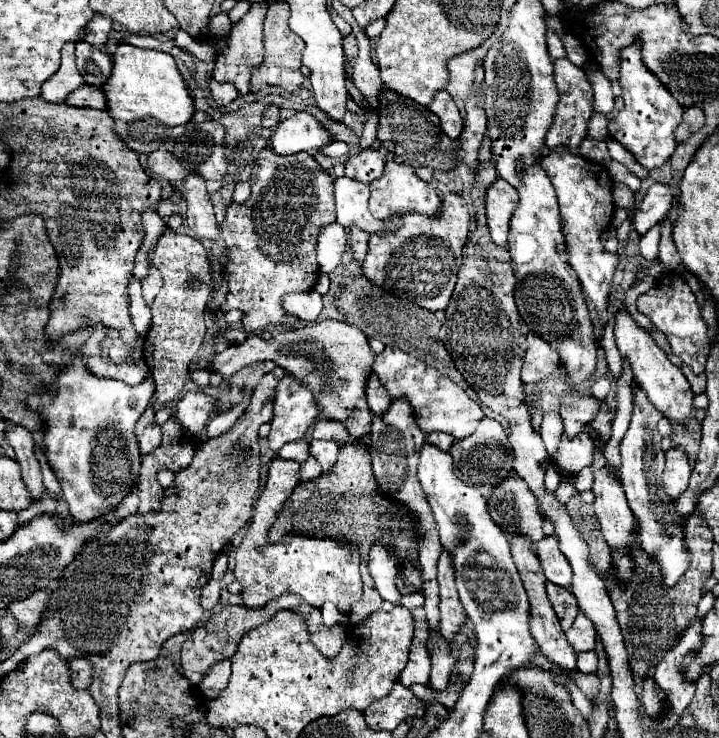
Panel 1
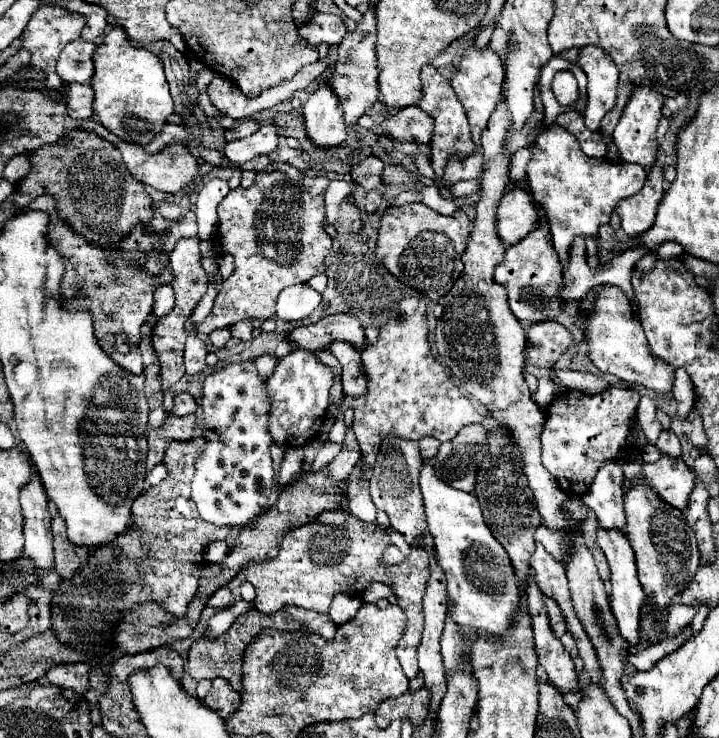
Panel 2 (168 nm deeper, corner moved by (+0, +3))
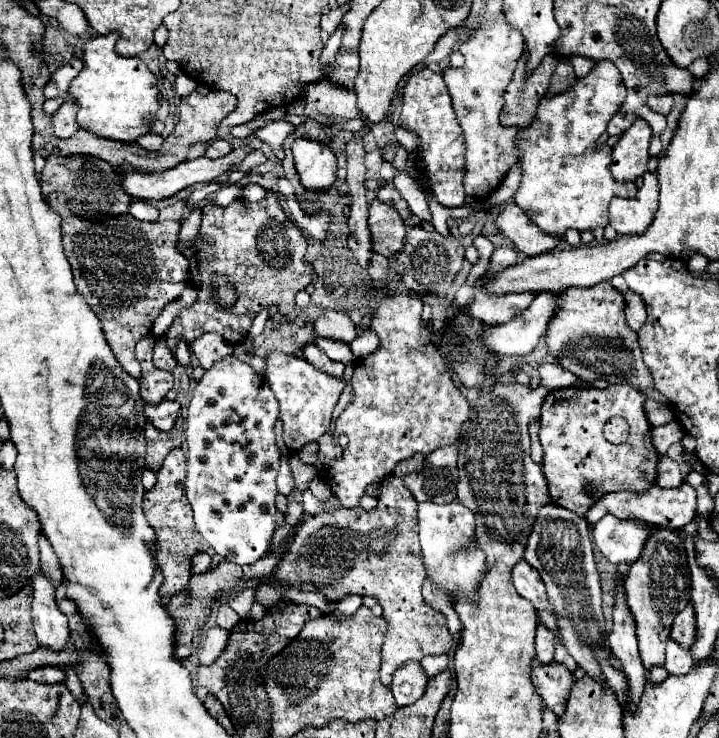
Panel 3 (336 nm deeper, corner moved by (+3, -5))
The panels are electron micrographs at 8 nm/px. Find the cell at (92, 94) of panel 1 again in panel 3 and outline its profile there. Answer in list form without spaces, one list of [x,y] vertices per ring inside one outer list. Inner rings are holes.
[[[65,100],[65,104],[57,110],[57,114],[53,116],[53,132],[57,138],[71,138],[79,130],[75,122],[77,110],[79,106],[73,100]]]

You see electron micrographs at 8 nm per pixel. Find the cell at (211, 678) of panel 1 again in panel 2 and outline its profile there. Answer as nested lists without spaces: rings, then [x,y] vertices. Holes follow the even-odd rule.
[[[214,678],[212,680],[212,690],[206,694],[204,704],[218,712],[222,718],[232,714],[238,704],[240,704],[240,694],[232,688],[232,684],[226,678]]]

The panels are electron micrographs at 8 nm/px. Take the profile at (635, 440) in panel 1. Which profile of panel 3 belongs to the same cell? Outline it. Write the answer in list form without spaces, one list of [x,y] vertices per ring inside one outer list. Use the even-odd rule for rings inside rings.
[[[665,528],[653,530],[651,538],[643,546],[639,560],[629,564],[629,574],[625,576],[627,606],[635,620],[639,654],[645,670],[665,664],[665,644],[669,640],[673,618],[689,604],[689,594],[691,594],[691,572],[687,568],[687,554],[683,548],[683,540],[673,530]]]

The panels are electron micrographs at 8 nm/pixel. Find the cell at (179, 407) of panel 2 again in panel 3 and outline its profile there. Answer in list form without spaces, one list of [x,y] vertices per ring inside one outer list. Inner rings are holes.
[[[163,400],[157,406],[145,404],[145,416],[159,430],[171,430],[177,416],[179,416],[179,410],[181,410],[181,406],[175,400]]]

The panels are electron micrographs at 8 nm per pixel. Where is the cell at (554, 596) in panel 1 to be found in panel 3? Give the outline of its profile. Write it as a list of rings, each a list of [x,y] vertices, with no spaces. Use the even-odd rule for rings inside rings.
[[[537,626],[535,646],[537,646],[537,660],[539,660],[541,664],[549,664],[549,662],[553,662],[555,634],[553,634],[551,630],[547,630],[545,626]]]

